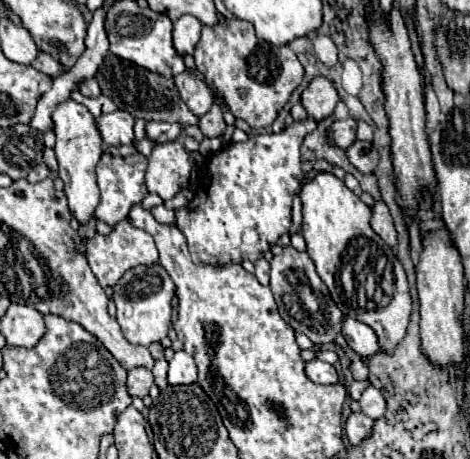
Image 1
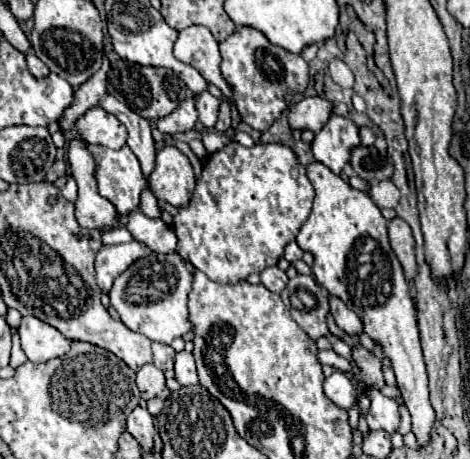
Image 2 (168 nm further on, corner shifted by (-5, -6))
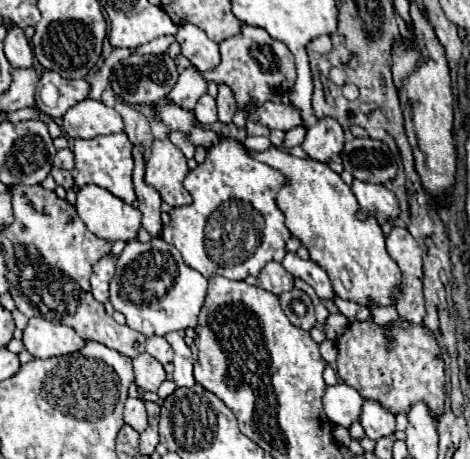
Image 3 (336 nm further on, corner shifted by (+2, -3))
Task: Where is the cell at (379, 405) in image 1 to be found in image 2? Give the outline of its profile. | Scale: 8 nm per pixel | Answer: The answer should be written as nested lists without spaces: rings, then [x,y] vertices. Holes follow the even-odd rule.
[[[371,388],[371,408],[367,412],[367,424],[369,430],[389,430],[393,434],[400,425],[400,412],[397,402],[383,396],[379,390]]]

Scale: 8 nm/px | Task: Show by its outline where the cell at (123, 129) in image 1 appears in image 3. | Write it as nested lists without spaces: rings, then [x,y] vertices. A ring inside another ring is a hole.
[[[86,99],[66,111],[62,129],[72,139],[92,139],[98,135],[120,133],[124,123],[112,107],[106,107],[102,101]]]

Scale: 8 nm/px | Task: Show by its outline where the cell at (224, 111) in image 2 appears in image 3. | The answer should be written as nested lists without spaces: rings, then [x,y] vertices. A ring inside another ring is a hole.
[[[224,83],[218,85],[218,97],[216,97],[216,101],[218,101],[218,119],[222,123],[228,123],[230,125],[236,109],[238,109],[238,105],[236,105],[234,93],[230,91],[228,85],[224,85]]]

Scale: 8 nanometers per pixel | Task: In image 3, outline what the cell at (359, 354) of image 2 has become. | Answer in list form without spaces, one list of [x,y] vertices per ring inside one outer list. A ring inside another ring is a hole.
[[[400,317],[394,319],[392,323],[386,323],[386,325],[376,325],[372,319],[356,321],[356,323],[348,325],[348,329],[338,337],[336,349],[338,349],[338,359],[336,359],[338,377],[346,385],[354,387],[362,399],[378,401],[392,415],[398,415],[398,413],[408,415],[410,407],[418,401],[422,401],[428,407],[432,417],[440,417],[444,413],[444,399],[446,399],[444,359],[442,359],[442,351],[436,343],[434,333],[426,325],[422,325],[422,323],[412,325]]]

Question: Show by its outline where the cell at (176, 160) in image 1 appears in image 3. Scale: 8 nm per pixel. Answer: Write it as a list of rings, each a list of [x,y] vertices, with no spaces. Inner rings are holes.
[[[154,139],[150,157],[146,161],[144,181],[154,187],[162,201],[170,207],[190,205],[192,197],[184,189],[182,181],[188,175],[184,153],[170,139]]]

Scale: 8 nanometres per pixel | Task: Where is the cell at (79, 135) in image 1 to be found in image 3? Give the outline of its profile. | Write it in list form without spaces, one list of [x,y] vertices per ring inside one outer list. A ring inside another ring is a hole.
[[[80,187],[76,211],[86,227],[100,239],[130,241],[138,237],[142,213],[102,187]]]

